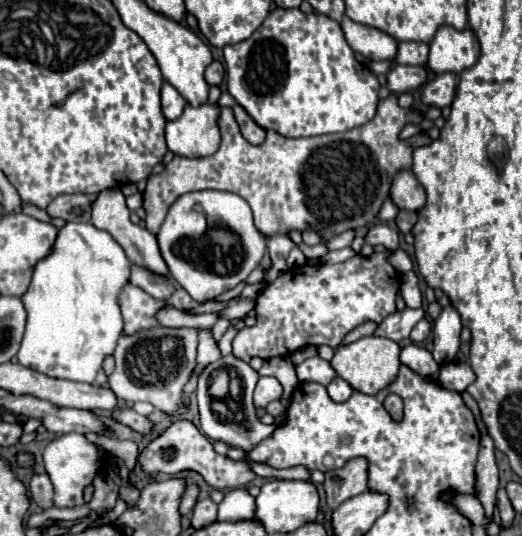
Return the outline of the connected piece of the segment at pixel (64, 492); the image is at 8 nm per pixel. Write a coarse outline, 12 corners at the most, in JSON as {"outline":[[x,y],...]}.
{"outline":[[83,434],[55,438],[43,454],[55,508],[83,506],[101,470]]}

